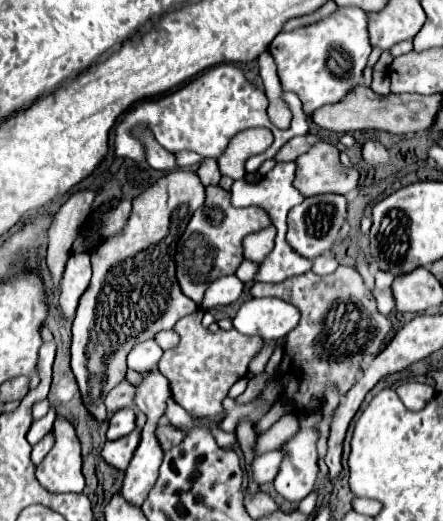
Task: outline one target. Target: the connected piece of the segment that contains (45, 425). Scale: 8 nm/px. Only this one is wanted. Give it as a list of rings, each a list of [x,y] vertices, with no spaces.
[[[50,408],[49,414],[43,416],[41,420],[35,420],[29,428],[29,434],[27,434],[27,440],[29,442],[39,442],[47,432],[53,430],[53,422],[55,422],[56,412],[55,409]]]

